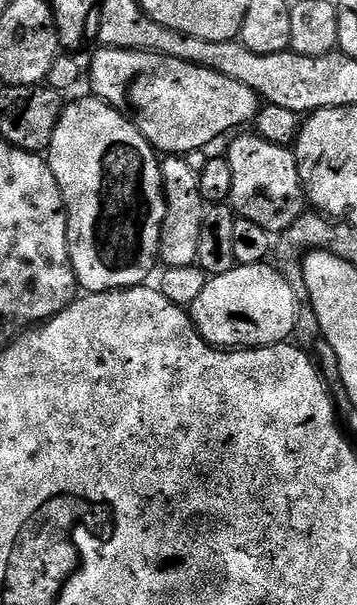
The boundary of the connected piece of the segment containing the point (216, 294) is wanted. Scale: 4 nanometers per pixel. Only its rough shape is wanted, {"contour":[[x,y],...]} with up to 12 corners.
{"contour":[[268,263],[209,276],[190,307],[217,347],[289,340],[298,298]]}

